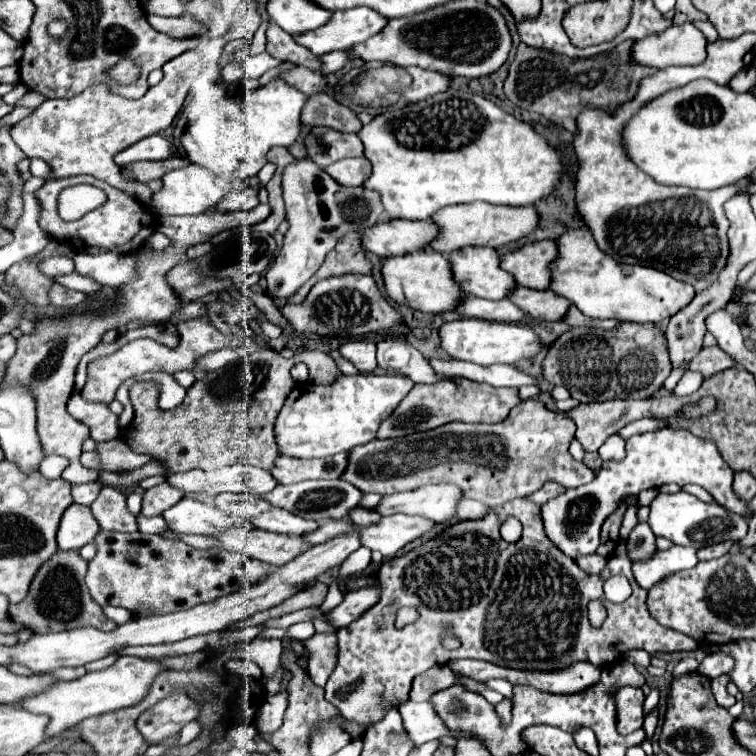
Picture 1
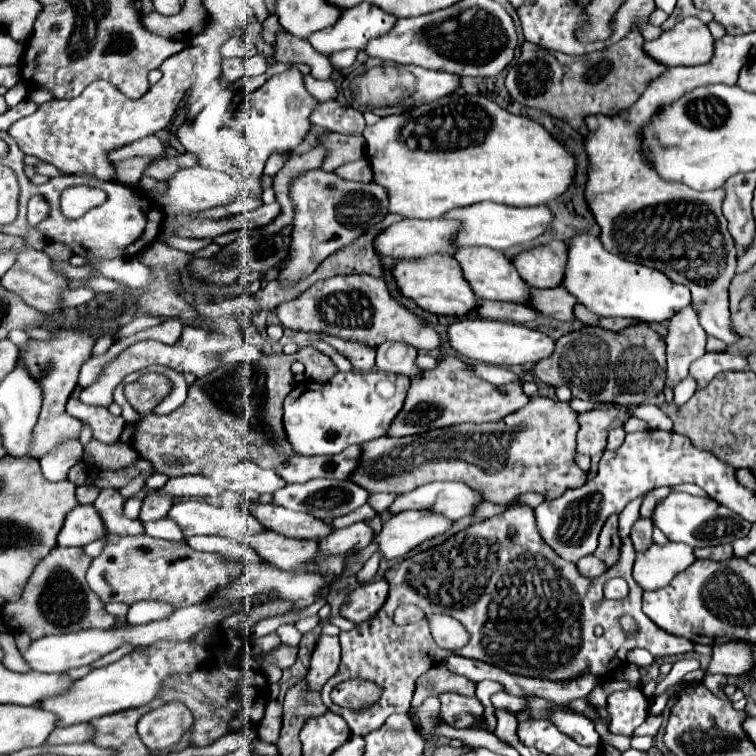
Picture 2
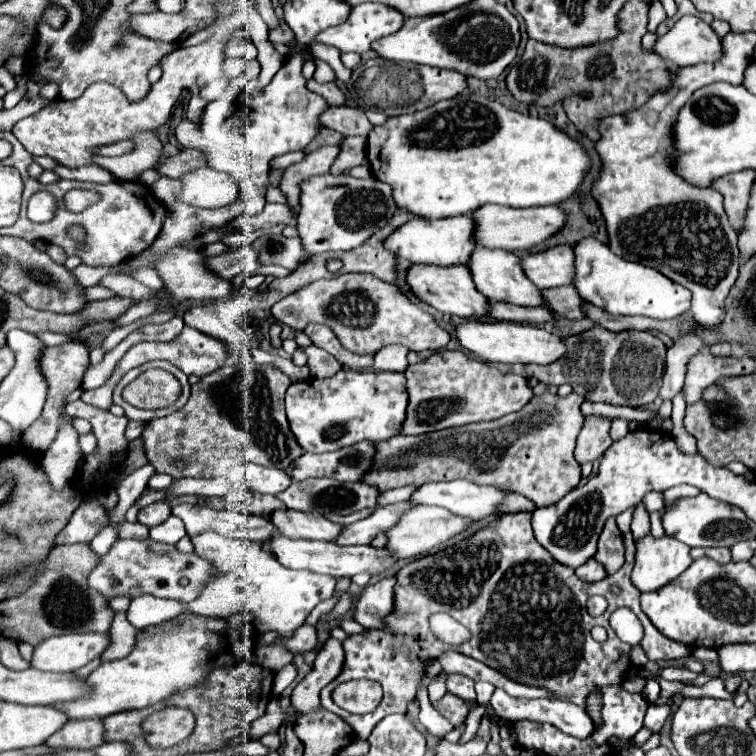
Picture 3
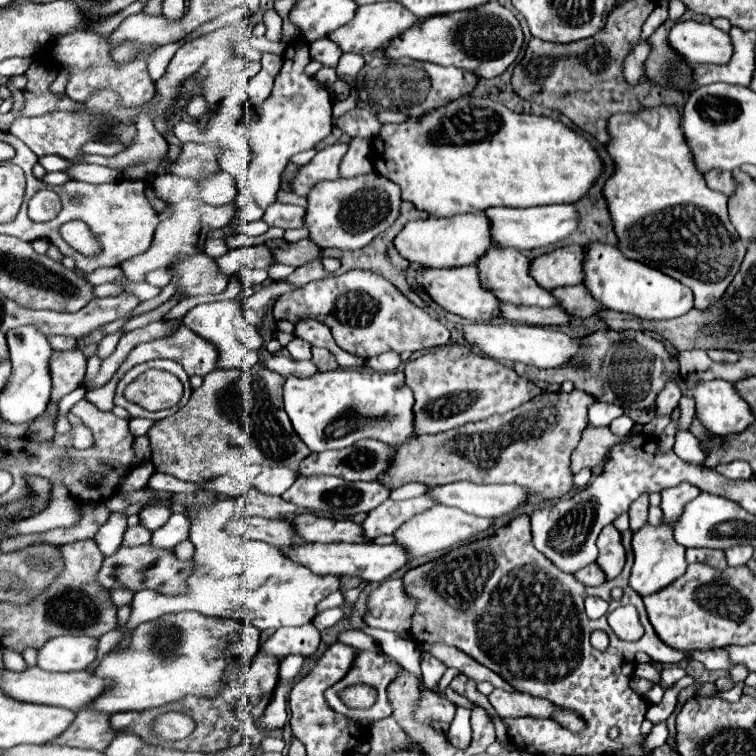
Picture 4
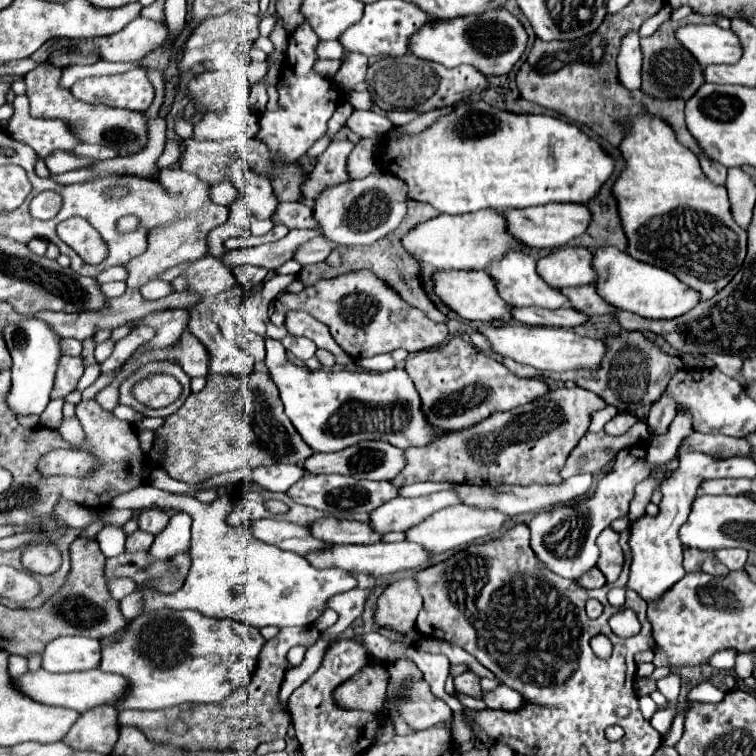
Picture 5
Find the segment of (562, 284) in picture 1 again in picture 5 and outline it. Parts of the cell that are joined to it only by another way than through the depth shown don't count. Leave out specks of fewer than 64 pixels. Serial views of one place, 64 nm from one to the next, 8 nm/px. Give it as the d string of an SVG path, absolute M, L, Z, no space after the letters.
M612 246L594 250L594 268L598 272L596 288L600 296L608 300L612 306L634 312L642 318L676 318L686 314L700 302L700 292L680 282L672 272L666 272L652 264L644 264L632 258L628 252L622 252Z

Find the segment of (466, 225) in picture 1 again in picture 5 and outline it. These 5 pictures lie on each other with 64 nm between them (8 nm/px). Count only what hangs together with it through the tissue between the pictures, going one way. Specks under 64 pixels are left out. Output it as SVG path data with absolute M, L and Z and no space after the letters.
M544 204L544 206L532 206L522 210L504 210L504 216L508 220L508 230L528 248L558 248L568 244L570 240L582 236L590 222L590 210L586 204Z

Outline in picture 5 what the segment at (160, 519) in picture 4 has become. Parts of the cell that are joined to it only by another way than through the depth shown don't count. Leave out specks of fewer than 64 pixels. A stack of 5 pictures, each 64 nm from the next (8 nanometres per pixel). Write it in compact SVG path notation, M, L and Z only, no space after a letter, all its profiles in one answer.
M158 508L142 510L140 516L138 516L138 528L156 536L166 528L168 520L170 520L170 516L164 510L158 510Z

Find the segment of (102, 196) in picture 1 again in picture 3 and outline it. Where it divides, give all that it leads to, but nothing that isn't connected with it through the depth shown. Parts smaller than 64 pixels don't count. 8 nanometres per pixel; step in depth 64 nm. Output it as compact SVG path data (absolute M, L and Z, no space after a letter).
M70 190L70 192L64 196L64 202L66 202L66 208L68 208L68 210L80 212L80 210L84 210L88 204L96 202L96 194L94 194L94 192L88 192L88 190Z

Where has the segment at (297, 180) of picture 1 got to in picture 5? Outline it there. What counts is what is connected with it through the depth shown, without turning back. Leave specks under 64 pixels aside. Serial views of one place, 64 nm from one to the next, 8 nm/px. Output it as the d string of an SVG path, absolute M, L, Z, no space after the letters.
M376 172L360 180L350 180L328 188L314 206L314 216L330 242L340 246L366 246L394 232L406 216L408 186L390 172Z

